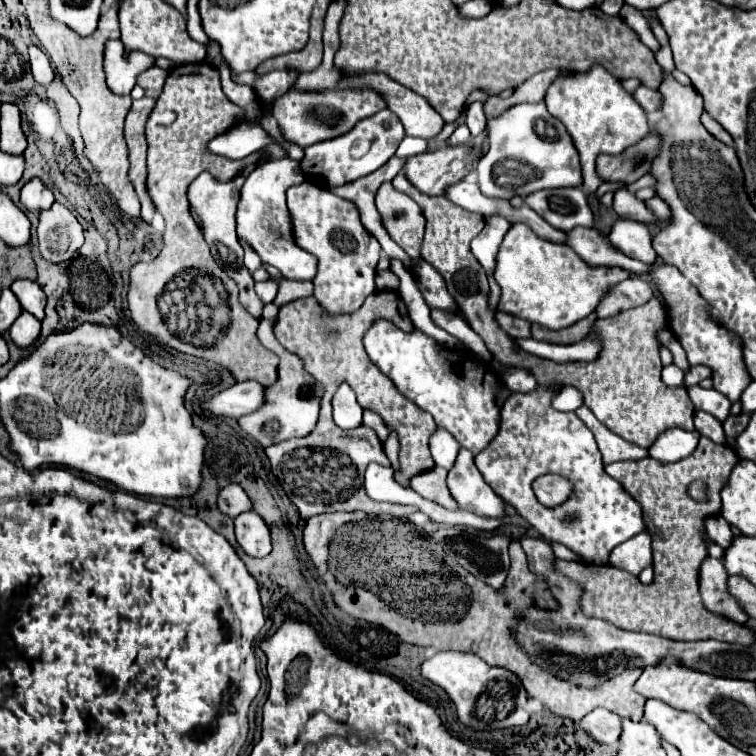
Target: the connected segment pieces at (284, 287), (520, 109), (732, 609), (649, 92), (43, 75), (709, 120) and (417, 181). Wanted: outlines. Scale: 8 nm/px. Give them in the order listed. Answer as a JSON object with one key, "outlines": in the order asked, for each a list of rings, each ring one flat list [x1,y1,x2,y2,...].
{"outlines":[[[277,279,279,293,275,297,275,305,283,307,295,299,311,297,313,295,313,283,311,281,289,281,289,279]],[[519,103,507,109,501,117,493,119,489,153,477,165,477,183,485,197,511,199,525,197,541,189,581,187,581,165,571,135,563,123,553,117,545,103]],[[707,557,701,567,699,577,699,591,703,597,703,603,709,611,715,611,719,615,725,615,731,621,747,623,749,615,739,607,735,597,731,597,727,591,727,579,729,573,725,571,723,563,719,559]],[[639,87,635,93,633,93,633,97,639,101,639,105,647,111,647,113,651,113,651,111,659,111,661,109,661,93,657,91,657,89,649,89,649,87]],[[29,47,29,65,31,65,31,71,33,71,33,77,37,83,41,85,49,85,53,79,55,79,55,71,51,67,51,61,49,57,45,55,45,51,41,51,39,47]],[[703,113,703,125,709,129,709,133,715,137,715,139,719,139,721,143,727,143,727,145,733,145,733,137,709,115,709,113]],[[487,141,479,147,479,149,473,149,469,143,465,145,455,145,455,147,441,147,441,149,435,149,435,151,425,151,425,153,419,153,415,157,409,157,407,163,405,163,405,175,407,179,425,195,445,195,447,187,459,183,465,179,465,175,469,175,473,169,475,169,475,163,487,153]]]}

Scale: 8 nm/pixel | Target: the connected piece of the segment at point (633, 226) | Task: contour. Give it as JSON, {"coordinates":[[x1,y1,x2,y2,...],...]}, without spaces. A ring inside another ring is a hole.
{"coordinates":[[617,219,609,233,609,243,627,257,655,263,657,253,651,245,651,231,647,223,633,221,633,219]]}

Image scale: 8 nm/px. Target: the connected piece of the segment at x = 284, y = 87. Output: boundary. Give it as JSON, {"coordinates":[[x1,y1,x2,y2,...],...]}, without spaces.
{"coordinates":[[231,71,233,81,255,87,257,95,269,109,281,93,287,93,291,89,291,85,295,83,297,77,299,77,297,71,271,71,271,73,259,75,259,77,253,73,233,73]]}

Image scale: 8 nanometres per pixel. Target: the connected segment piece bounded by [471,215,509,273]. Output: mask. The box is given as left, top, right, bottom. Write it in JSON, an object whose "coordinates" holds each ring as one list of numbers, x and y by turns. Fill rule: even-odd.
{"coordinates":[[489,215,485,219,483,231,471,241,471,251,477,257,477,261,485,267,487,273,495,269,495,255,499,251,499,245,509,229,509,221,501,215]]}

